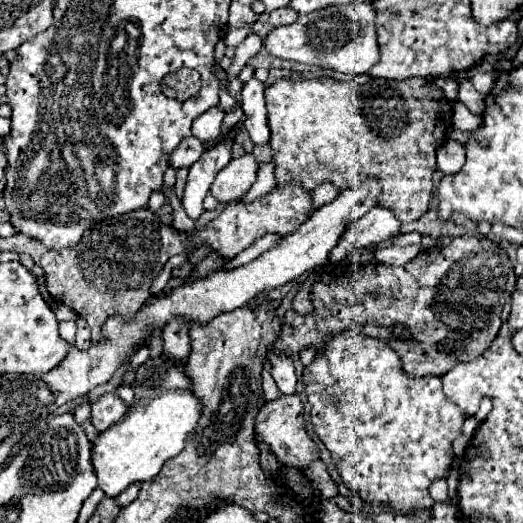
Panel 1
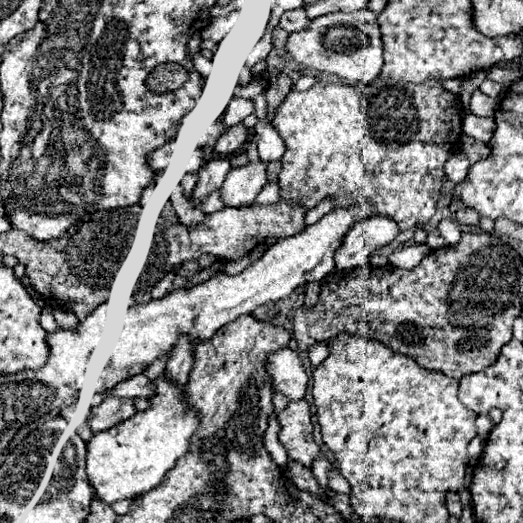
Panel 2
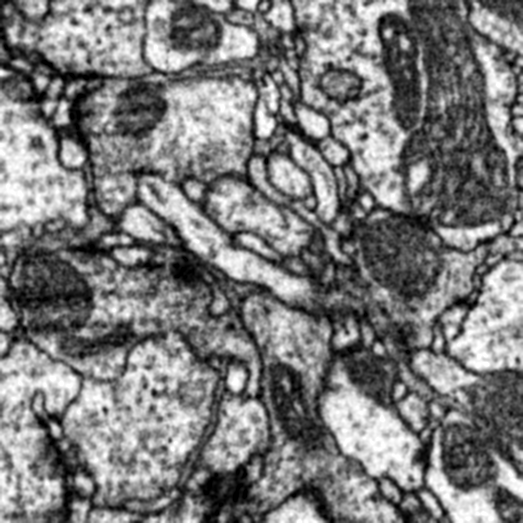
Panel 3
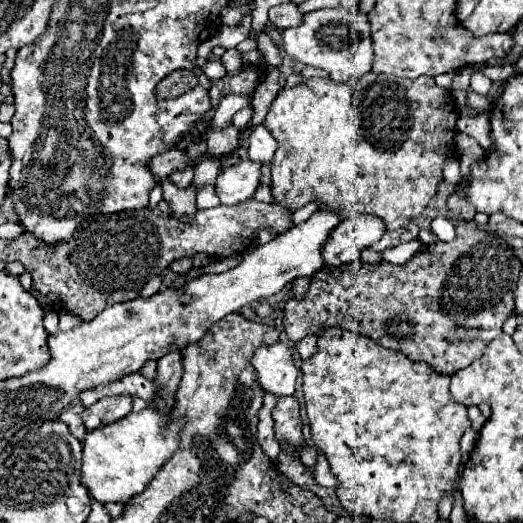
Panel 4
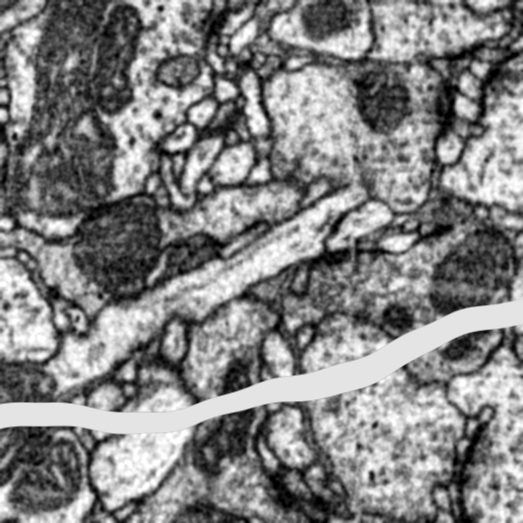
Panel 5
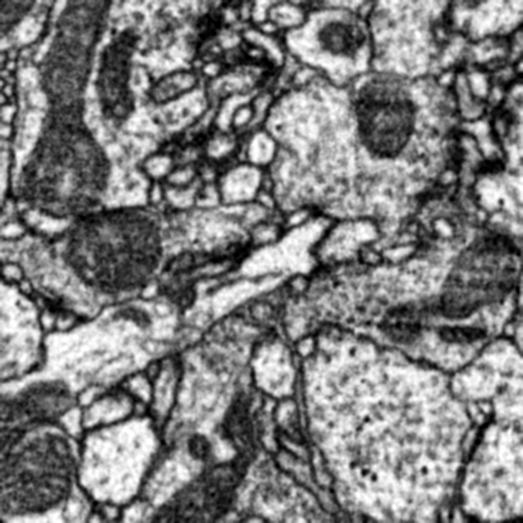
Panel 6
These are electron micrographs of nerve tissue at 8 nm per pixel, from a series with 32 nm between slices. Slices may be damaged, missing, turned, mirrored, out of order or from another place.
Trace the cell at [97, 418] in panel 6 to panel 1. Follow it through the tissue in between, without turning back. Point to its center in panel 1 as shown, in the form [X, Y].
[108, 409]

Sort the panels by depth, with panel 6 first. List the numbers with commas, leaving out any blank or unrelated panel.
6, 4, 2, 5, 1, 3

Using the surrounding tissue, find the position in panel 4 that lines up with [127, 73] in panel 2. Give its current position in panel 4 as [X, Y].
[139, 79]

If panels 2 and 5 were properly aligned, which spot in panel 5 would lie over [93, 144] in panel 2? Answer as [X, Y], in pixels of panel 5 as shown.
[101, 136]

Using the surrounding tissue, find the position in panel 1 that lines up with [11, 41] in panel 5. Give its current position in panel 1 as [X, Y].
[14, 59]

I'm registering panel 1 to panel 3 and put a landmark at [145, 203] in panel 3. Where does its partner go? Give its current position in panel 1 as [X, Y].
[377, 203]

